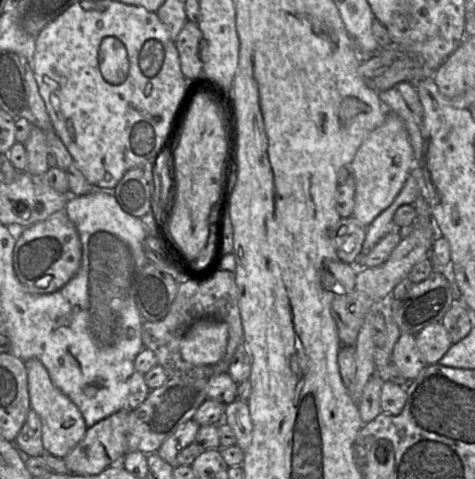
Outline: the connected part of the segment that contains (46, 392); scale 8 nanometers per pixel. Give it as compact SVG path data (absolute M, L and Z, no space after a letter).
M32 358L25 362L31 408L42 422L42 442L47 453L64 458L83 439L87 430L85 419L76 404L52 382L43 363Z

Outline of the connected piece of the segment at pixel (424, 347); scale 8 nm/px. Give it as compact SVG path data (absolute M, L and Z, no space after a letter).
M441 322L425 326L415 334L415 341L427 365L438 363L452 345L449 333Z

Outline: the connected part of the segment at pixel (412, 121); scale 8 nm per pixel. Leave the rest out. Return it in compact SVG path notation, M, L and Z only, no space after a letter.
M402 81L395 87L378 92L378 97L388 112L396 114L403 122L415 154L416 163L421 159L423 149L421 132L423 106L415 87L408 81Z

